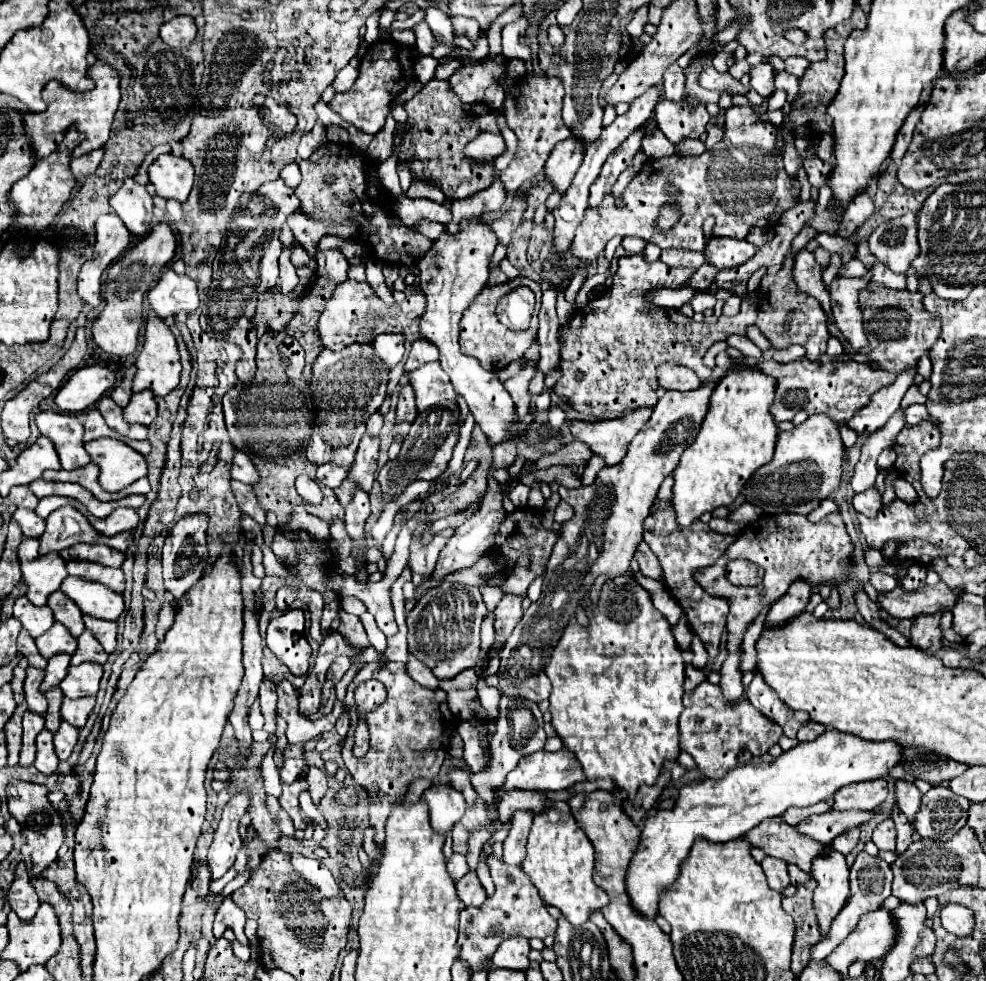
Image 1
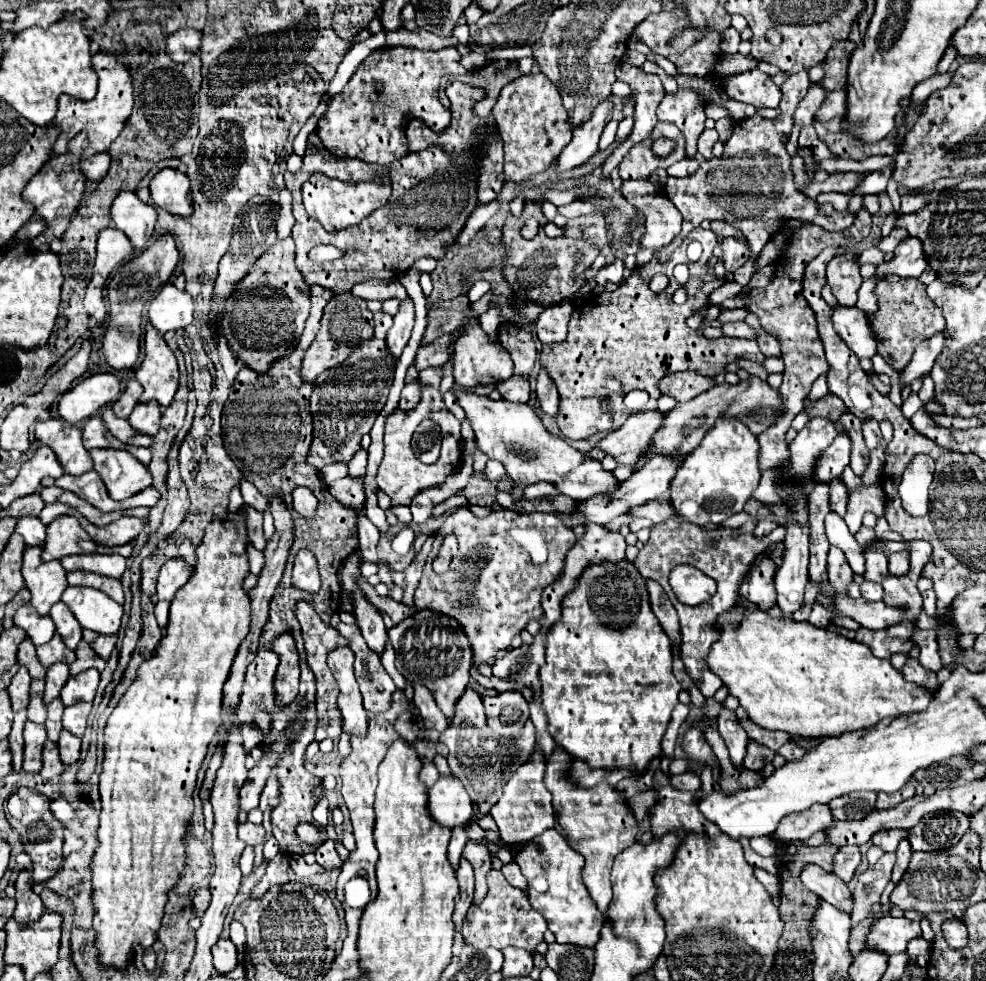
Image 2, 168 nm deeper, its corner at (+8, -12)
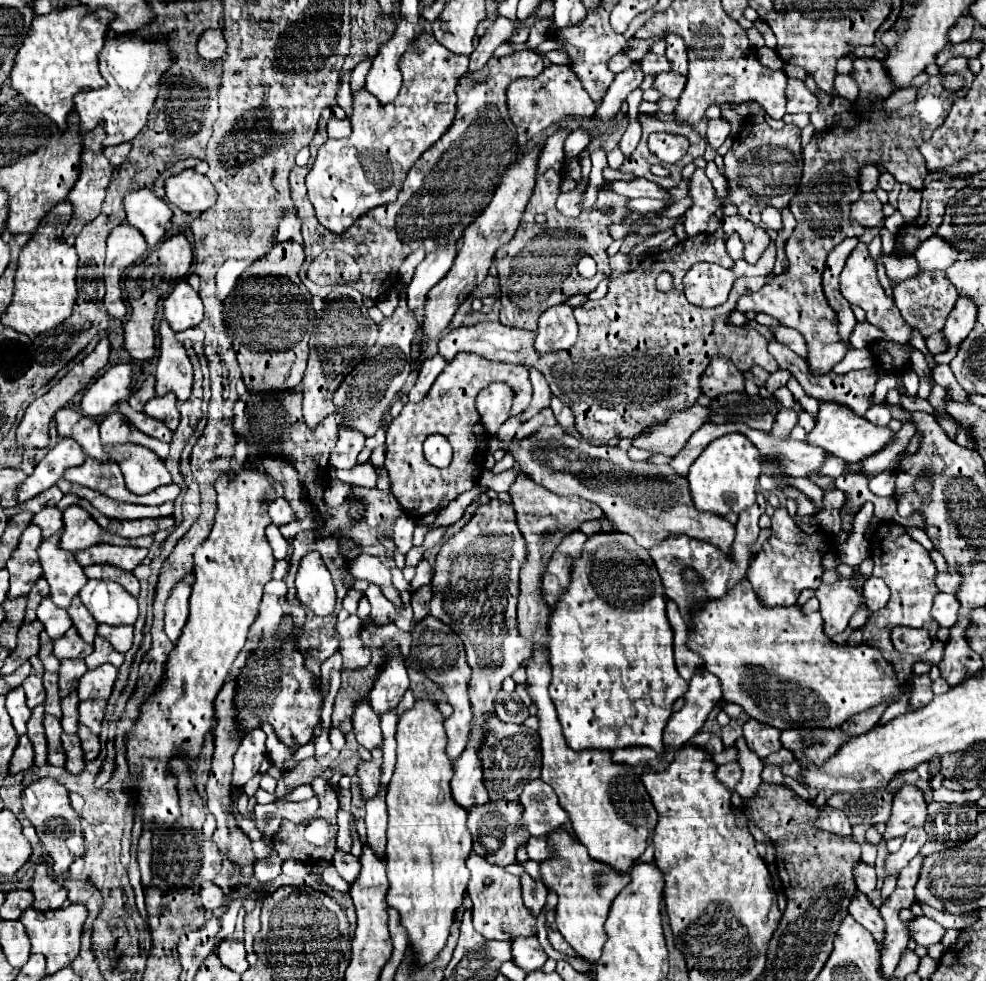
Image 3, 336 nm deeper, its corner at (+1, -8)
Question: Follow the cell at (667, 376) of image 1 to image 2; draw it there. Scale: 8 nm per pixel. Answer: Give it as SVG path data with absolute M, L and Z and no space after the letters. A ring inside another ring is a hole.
M673 372L659 380L661 394L667 394L677 402L693 400L695 396L707 392L707 388L713 388L713 386L715 382L711 378L699 376L697 372Z

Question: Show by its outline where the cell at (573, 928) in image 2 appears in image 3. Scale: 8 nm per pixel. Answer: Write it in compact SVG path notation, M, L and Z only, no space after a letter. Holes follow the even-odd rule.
M558 836L558 856L540 864L540 872L544 882L558 894L556 926L564 940L580 958L596 964L604 946L604 922L608 918L610 904L620 890L630 884L630 872L618 872L602 862L596 862L580 842L574 844L574 840L566 840L566 836Z

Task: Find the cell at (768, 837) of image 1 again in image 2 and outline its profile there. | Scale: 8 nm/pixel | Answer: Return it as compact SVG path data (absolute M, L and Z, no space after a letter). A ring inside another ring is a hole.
M805 864L801 870L801 882L805 888L815 892L829 904L851 912L851 892L847 884L839 880L833 872L827 872L817 864Z

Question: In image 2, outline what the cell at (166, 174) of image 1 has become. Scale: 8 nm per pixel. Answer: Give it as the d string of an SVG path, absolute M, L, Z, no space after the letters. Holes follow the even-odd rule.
M163 168L153 176L149 190L155 206L167 210L169 214L179 214L179 216L191 214L193 202L191 202L189 178L181 170Z

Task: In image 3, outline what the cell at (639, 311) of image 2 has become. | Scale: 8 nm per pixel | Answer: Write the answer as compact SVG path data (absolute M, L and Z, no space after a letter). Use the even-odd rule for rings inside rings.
M716 234L688 238L670 252L646 256L634 270L610 280L608 294L602 300L588 300L584 306L574 308L578 340L568 350L538 354L534 350L534 332L510 328L500 322L480 322L442 336L438 354L450 362L458 352L476 352L488 360L532 366L544 374L552 394L574 412L576 430L582 436L598 442L642 436L654 420L662 422L672 412L696 404L702 394L700 376L712 356L726 356L734 364L758 360L760 368L768 372L778 370L774 356L768 352L768 340L762 334L728 322L738 298L758 292L768 278L736 280L728 302L706 310L692 306L682 288L684 274L696 262L714 262L732 268L734 260L726 252L726 238ZM660 272L672 274L672 290L660 292L656 288Z

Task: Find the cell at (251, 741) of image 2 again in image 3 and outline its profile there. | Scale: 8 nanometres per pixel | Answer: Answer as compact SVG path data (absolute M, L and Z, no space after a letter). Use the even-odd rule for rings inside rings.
M256 728L252 730L238 746L234 754L234 776L232 776L232 786L234 788L244 788L244 784L258 772L260 762L266 758L266 734Z

